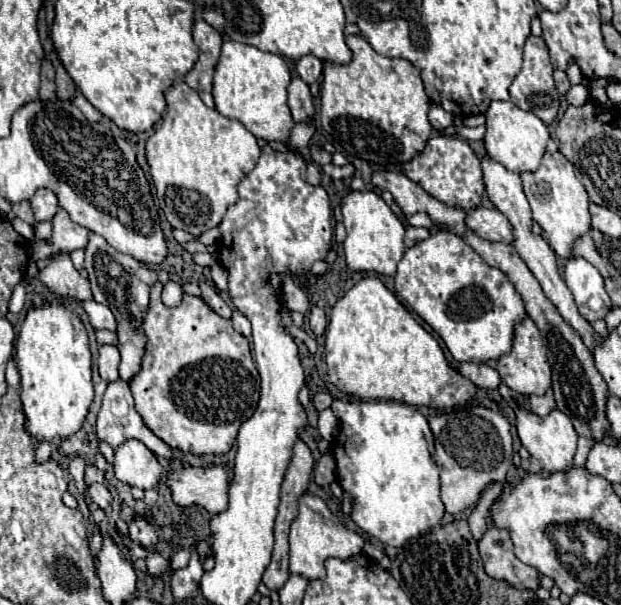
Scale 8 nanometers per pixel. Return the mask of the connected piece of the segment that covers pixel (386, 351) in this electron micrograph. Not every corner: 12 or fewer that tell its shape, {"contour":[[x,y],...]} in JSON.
{"contour":[[377,277],[335,303],[329,379],[449,409],[477,391]]}

